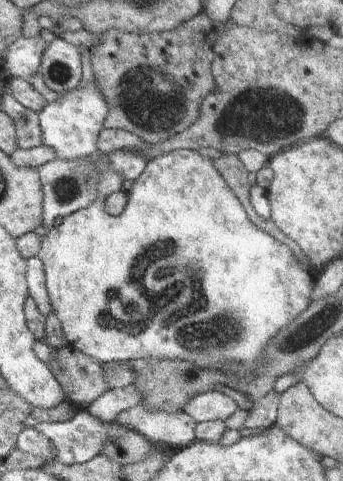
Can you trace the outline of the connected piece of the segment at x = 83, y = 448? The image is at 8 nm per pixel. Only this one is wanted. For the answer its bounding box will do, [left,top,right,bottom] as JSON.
[33,410,122,465]

